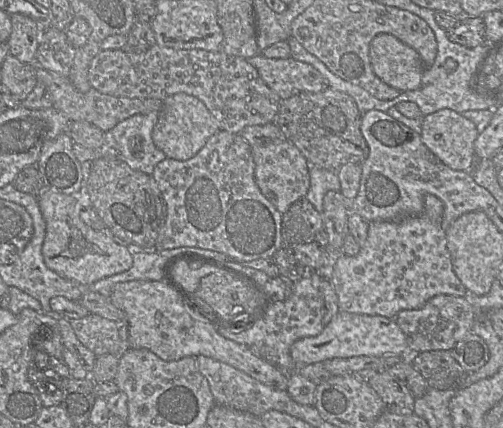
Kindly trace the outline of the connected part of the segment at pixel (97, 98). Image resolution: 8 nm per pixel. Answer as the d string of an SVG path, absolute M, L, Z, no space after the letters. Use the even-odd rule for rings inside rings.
M35 67L37 82L42 82L48 89L52 107L62 112L69 121L86 121L98 127L103 132L111 130L119 122L136 114L147 114L151 111L160 111L162 101L153 98L127 98L103 94L95 88L87 92L79 92L67 77L48 71L42 67Z

